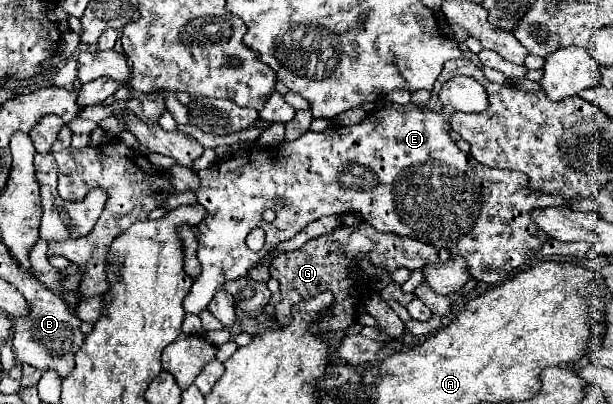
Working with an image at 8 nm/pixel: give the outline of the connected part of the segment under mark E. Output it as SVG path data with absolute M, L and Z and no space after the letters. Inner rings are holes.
M407 104L407 106L389 106L389 108L379 108L375 112L371 112L361 124L355 124L355 126L329 126L325 128L323 132L305 132L301 138L297 140L283 140L281 144L277 146L267 146L267 148L259 148L255 152L249 152L249 154L233 154L231 158L225 158L225 160L215 160L207 170L199 170L199 178L201 178L201 186L195 190L195 196L197 196L197 202L207 210L207 216L203 218L203 222L199 224L199 250L197 250L197 258L201 260L201 274L199 278L193 282L193 288L189 290L189 294L185 296L185 312L191 312L191 314L199 314L209 302L211 298L215 296L215 292L229 280L235 280L235 278L241 278L247 274L249 266L255 266L259 264L259 260L271 250L275 248L279 242L285 242L289 238L293 238L297 232L301 232L309 222L321 218L321 216L329 216L329 214L347 214L347 212L359 212L363 214L365 222L369 222L373 228L381 230L381 232L393 232L393 234L399 234L399 236L409 236L409 238L417 238L421 242L427 242L427 244L433 244L437 250L449 250L451 258L465 258L467 260L467 270L473 278L477 278L479 282L487 282L487 284L497 284L497 282L503 282L507 278L511 278L515 272L519 270L525 270L525 268L531 268L531 264L537 264L537 262L543 262L543 260L569 260L569 262L585 262L589 256L587 256L587 244L565 244L565 242L557 242L557 240L551 240L547 238L545 232L539 232L539 228L535 228L535 224L531 224L531 218L529 218L529 210L533 208L545 208L545 206L567 206L567 200L561 198L561 196L551 196L551 194L539 194L539 192L531 192L527 188L527 176L523 176L521 172L515 172L515 170L497 170L497 168L489 168L489 166L483 166L479 164L471 154L463 152L457 148L455 140L451 140L449 136L449 112L431 112L427 110L425 106L415 106L415 104ZM277 198L283 200L283 204L277 202ZM263 210L275 210L277 218L275 222L271 224L265 224L261 220L261 212ZM255 226L261 226L265 230L265 246L263 250L259 252L253 252L247 248L245 244L245 238L247 234L255 228Z

